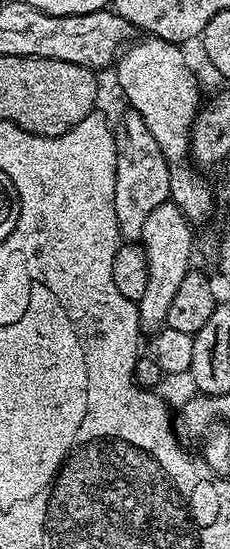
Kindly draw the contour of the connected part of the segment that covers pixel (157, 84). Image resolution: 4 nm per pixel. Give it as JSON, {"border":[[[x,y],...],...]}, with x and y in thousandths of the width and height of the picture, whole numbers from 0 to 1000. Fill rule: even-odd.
{"border":[[[613,67],[565,77],[500,109],[509,151],[543,171],[557,193],[622,213],[657,250],[709,271],[709,286],[735,291],[735,344],[748,368],[787,379],[826,403],[891,399],[926,377],[926,355],[891,326],[857,319],[861,306],[830,301],[826,246],[857,204],[883,195],[857,144],[804,109],[804,100],[765,78],[704,71]]]}

